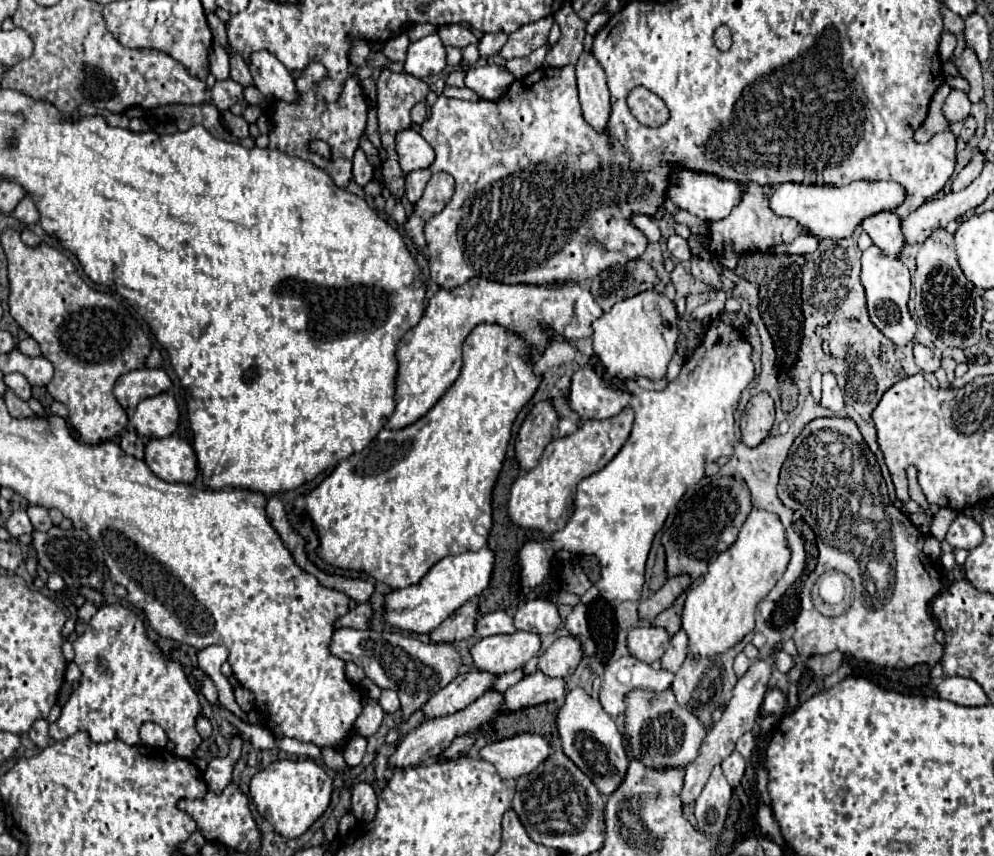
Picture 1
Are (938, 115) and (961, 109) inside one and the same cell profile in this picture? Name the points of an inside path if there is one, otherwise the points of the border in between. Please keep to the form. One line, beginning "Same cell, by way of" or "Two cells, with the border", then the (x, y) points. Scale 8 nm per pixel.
Two cells, with the border (951, 90), (943, 106), (944, 115), (946, 115), (951, 124)

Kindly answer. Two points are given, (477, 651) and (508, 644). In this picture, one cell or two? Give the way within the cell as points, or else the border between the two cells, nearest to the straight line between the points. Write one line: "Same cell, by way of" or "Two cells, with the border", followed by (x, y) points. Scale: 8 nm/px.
Same cell, by way of (484, 653)

